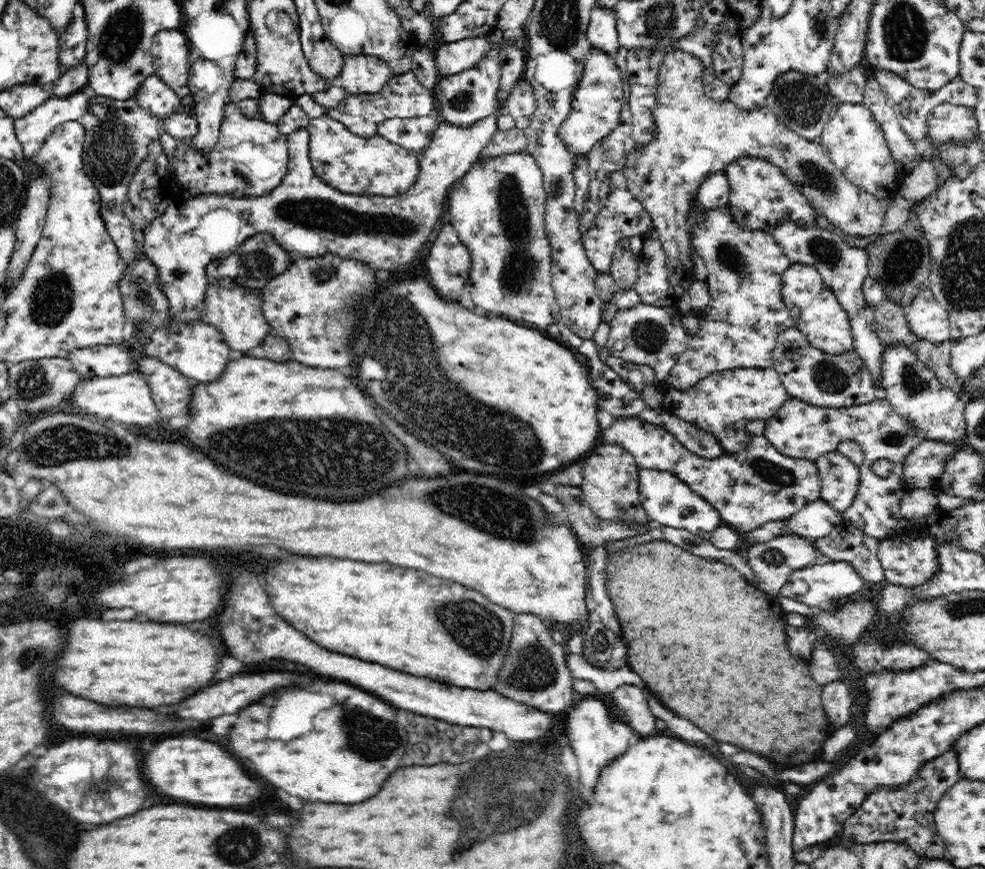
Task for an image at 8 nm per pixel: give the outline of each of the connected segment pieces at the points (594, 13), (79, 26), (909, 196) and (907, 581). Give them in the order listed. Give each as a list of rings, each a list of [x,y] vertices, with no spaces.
[[[596,6],[591,10],[587,37],[591,47],[596,47],[613,56],[621,46],[617,35],[614,8]]]
[[[84,12],[74,14],[64,31],[59,33],[59,57],[64,68],[75,67],[84,61],[88,31]]]
[[[924,158],[913,168],[913,171],[910,174],[907,174],[901,179],[898,194],[902,196],[902,198],[908,200],[911,204],[914,204],[925,199],[927,196],[930,196],[930,194],[934,194],[934,192],[938,190],[937,185],[936,167],[932,166],[932,161],[928,160],[928,158]]]
[[[890,534],[888,538],[881,539],[877,557],[884,567],[885,584],[892,583],[915,587],[930,580],[939,569],[936,543],[932,537],[922,536],[922,538],[918,538],[912,534]]]

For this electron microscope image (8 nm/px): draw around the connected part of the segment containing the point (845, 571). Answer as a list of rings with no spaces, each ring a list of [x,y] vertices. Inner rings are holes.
[[[830,561],[822,565],[812,565],[800,568],[790,574],[786,584],[779,590],[779,595],[797,599],[811,607],[818,607],[822,602],[842,599],[864,592],[866,581],[858,576],[856,568],[844,561]],[[802,580],[806,582],[808,590],[804,594],[794,594],[790,586]]]

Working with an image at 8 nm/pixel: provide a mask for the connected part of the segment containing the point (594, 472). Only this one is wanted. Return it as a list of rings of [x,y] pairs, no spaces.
[[[603,444],[594,449],[584,462],[583,481],[579,486],[585,494],[586,502],[596,516],[604,520],[622,520],[646,524],[647,512],[639,495],[639,469],[635,458],[619,444]]]

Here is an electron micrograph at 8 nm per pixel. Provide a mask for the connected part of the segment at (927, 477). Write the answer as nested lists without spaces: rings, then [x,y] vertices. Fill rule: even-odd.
[[[925,440],[912,448],[904,460],[902,486],[907,490],[930,488],[933,481],[944,473],[944,460],[952,452],[956,452],[956,446],[936,440]]]

